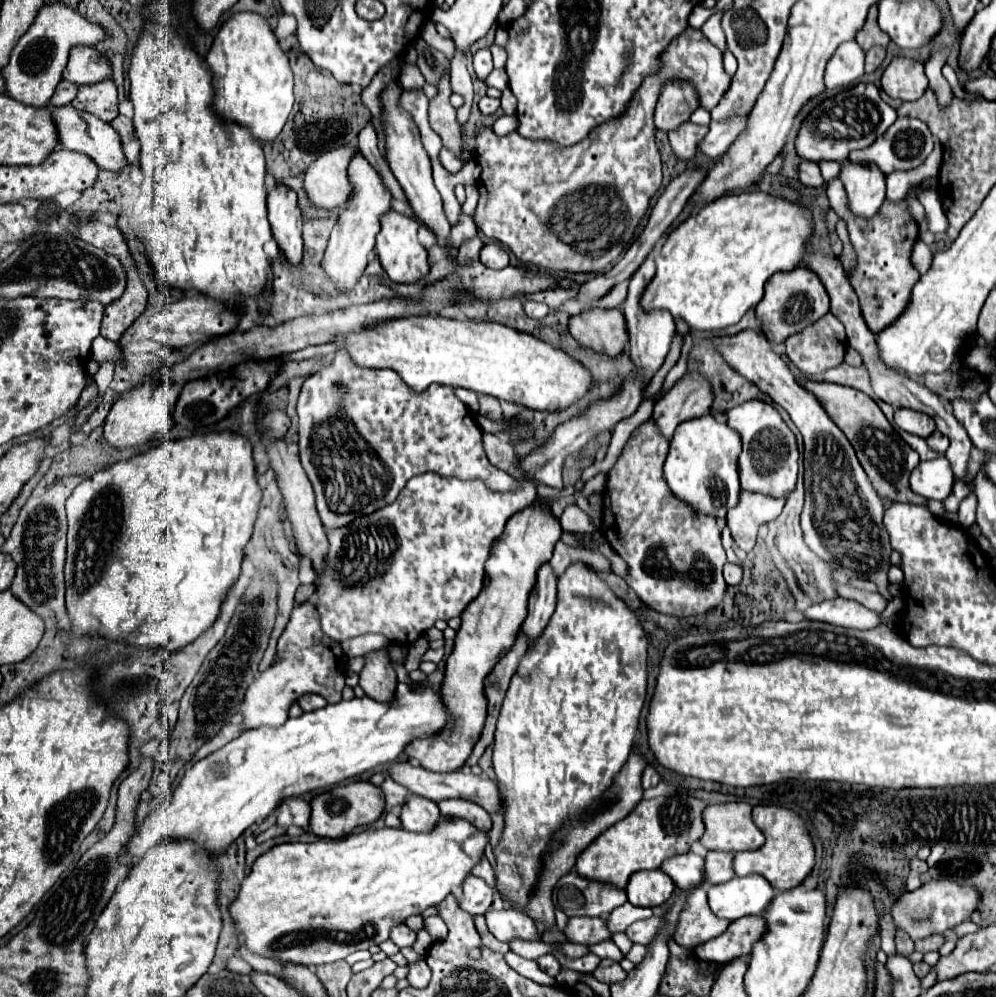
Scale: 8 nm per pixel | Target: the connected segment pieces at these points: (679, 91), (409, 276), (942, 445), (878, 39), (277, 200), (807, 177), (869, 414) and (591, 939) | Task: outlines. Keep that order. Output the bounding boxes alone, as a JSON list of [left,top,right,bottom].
[[655,80,699,132],[375,210,429,284],[927,430,949,454],[855,4,889,52],[267,186,303,266],[799,160,825,188],[803,380,927,506],[565,918,611,944]]

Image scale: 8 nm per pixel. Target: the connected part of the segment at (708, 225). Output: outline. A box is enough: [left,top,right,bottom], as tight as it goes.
[641,192,813,332]

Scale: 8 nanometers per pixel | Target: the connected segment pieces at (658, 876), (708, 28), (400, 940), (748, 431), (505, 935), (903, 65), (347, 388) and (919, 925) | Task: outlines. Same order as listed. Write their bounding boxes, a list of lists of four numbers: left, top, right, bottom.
[[625,870,675,906],[701,12,725,50],[389,924,417,948],[727,400,797,496],[485,910,541,942],[881,58,927,100],[297,350,515,528],[891,880,979,940]]

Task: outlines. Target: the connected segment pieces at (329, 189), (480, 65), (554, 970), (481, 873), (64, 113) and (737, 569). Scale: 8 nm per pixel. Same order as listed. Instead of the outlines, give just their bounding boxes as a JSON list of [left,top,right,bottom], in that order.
[[303,148,355,212],[473,48,493,80],[537,954,562,978],[471,856,495,888],[51,106,127,170],[723,562,743,584]]

